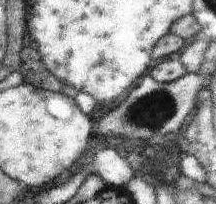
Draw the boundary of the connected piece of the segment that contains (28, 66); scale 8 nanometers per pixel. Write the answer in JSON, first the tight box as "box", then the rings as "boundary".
{"box":[20,48,62,93],"boundary":[[[25,48],[23,52],[20,53],[21,61],[23,60],[23,64],[20,65],[20,71],[23,75],[23,83],[31,84],[33,87],[38,87],[44,89],[45,91],[52,91],[60,93],[62,84],[57,78],[47,70],[47,68],[43,65],[41,56],[37,54],[37,52],[33,52],[33,50],[29,50],[29,48]]]}

